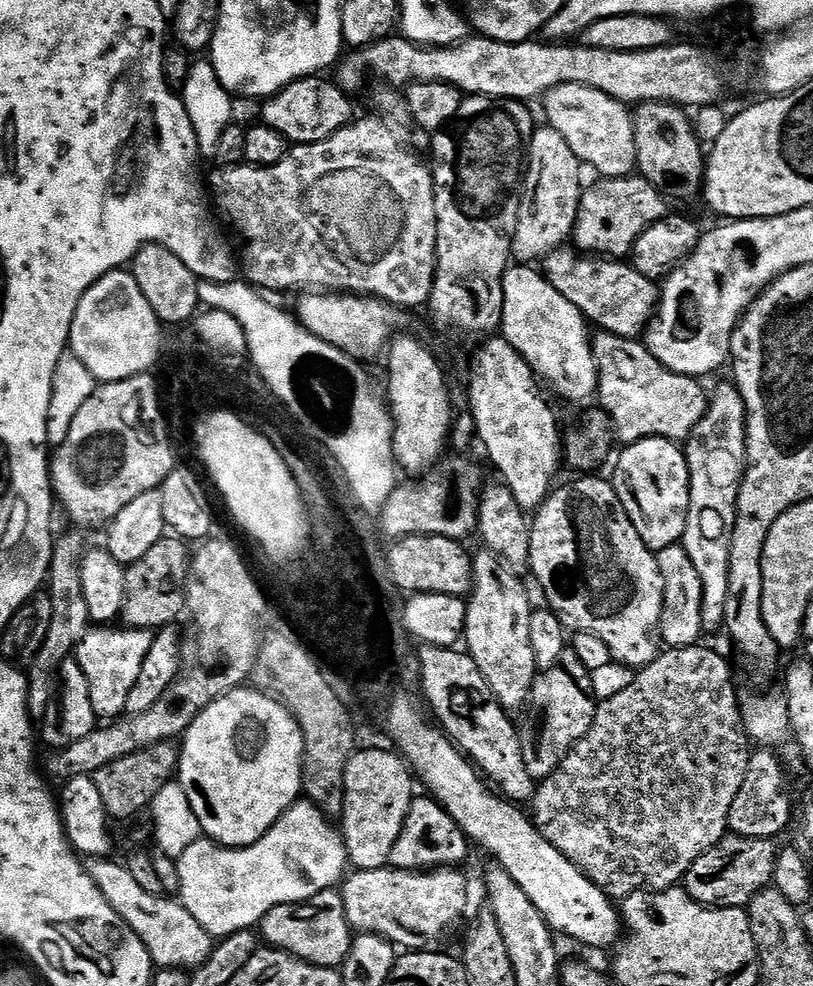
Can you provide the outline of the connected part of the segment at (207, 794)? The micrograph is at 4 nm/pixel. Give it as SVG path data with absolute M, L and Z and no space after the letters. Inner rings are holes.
M251 686L233 687L232 691L221 696L210 706L202 708L192 719L192 725L184 731L180 749L178 782L186 790L186 798L190 798L194 814L198 814L203 835L215 840L217 844L223 844L226 848L248 848L254 842L258 842L282 818L284 811L301 799L304 787L304 735L291 712L275 696L267 692L261 692Z

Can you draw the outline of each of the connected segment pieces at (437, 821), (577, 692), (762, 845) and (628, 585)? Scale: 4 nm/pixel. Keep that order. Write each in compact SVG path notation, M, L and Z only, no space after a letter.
M417 795L413 799L410 810L406 814L406 822L402 826L402 834L398 834L398 842L394 842L394 850L390 850L389 865L407 872L426 872L433 868L460 866L468 856L470 841L468 835L460 829L458 822L450 818L450 814L431 795Z
M563 666L543 669L537 675L530 697L531 707L536 707L536 712L540 715L540 733L536 736L536 749L533 752L531 749L530 752L535 763L537 760L540 764L559 765L568 755L568 751L590 730L598 704L593 693L585 685L584 688L580 685L579 678Z
M725 835L710 851L704 852L684 875L682 887L690 898L710 908L747 909L751 900L773 883L776 875L777 841Z
M584 474L573 484L568 484L565 488L557 487L551 493L550 499L535 513L534 519L531 521L532 528L532 549L529 551L530 571L536 575L538 583L544 587L544 596L547 607L551 608L557 616L560 617L560 623L565 629L571 630L573 633L585 632L586 634L594 634L609 650L611 659L621 664L628 665L633 670L639 670L653 664L656 657L662 651L662 637L660 635L660 619L664 613L664 578L660 569L660 562L657 553L646 546L646 542L638 534L636 529L636 520L633 513L624 509L624 504L620 501L620 496L616 493L616 488L612 484L607 484L604 480L599 480L599 475Z

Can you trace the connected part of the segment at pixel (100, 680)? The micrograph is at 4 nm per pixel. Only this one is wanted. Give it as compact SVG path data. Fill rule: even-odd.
M116 626L89 627L74 653L75 663L84 673L90 700L100 718L116 718L127 709L131 691L138 683L138 674L142 674L142 666L152 650L154 639L153 633L146 628L112 627Z

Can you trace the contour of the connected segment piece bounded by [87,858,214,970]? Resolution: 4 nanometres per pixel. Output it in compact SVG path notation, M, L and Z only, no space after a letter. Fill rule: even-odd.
M112 858L93 859L87 865L88 873L92 875L92 881L102 890L106 902L114 906L116 913L125 920L142 938L146 950L152 956L153 965L157 969L183 969L195 970L212 953L214 937L204 929L190 914L190 910L184 908L179 899L169 898L167 895L155 896L150 890L142 890L138 886L134 874L123 864L115 864Z

